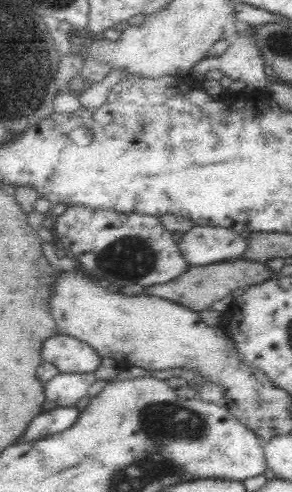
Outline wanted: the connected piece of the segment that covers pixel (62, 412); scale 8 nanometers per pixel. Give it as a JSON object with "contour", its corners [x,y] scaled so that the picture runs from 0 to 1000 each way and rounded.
{"contour":[[[257,825],[209,827],[140,837],[106,854],[62,896],[154,892],[154,888],[236,872],[271,848],[274,837]]]}

